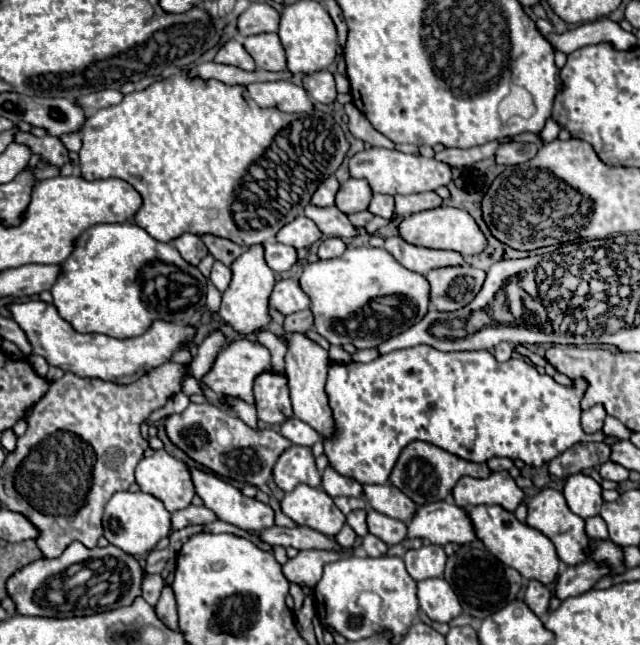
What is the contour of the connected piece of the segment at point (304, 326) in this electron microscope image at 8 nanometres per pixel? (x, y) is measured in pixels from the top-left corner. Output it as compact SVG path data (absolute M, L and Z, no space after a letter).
M301 310L301 312L295 312L295 314L289 314L285 316L283 320L283 330L285 332L307 332L307 330L313 330L313 316L309 310Z

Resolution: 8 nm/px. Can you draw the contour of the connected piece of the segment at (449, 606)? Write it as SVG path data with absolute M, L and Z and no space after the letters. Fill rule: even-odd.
M431 578L417 582L417 596L421 610L437 622L451 622L461 614L459 598L445 578Z

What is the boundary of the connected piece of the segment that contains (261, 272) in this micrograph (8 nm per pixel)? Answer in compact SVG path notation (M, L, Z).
M255 244L255 246L245 248L245 252L231 264L231 272L233 272L233 278L231 278L229 288L223 292L219 316L241 334L255 332L269 322L267 300L269 300L269 294L275 284L275 272L265 262L263 246Z

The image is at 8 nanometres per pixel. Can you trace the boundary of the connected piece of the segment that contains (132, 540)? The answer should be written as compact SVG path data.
M115 492L105 506L103 514L103 536L123 552L131 556L147 554L155 548L155 544L169 536L171 532L171 514L165 510L163 502L145 492Z

